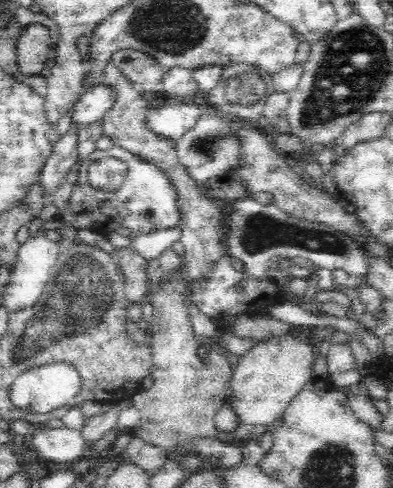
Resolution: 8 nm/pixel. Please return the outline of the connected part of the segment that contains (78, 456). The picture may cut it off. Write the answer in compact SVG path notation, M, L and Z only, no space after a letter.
M66 426L38 431L29 440L42 461L60 464L78 463L87 456L87 441L80 430L72 430Z

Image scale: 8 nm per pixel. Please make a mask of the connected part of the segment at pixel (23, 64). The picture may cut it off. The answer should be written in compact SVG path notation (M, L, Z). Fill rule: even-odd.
M31 23L22 27L17 38L17 68L26 76L39 74L48 60L53 30L41 23Z

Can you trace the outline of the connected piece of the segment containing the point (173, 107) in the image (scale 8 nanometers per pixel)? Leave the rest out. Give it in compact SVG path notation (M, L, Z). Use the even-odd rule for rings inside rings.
M172 101L161 107L151 106L146 114L146 125L156 135L176 144L200 118L203 106L196 101Z

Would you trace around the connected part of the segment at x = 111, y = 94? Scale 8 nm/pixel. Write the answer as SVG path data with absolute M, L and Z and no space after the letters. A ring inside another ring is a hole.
M96 84L79 97L71 108L71 122L84 128L101 118L110 110L115 101L115 90L109 86Z

